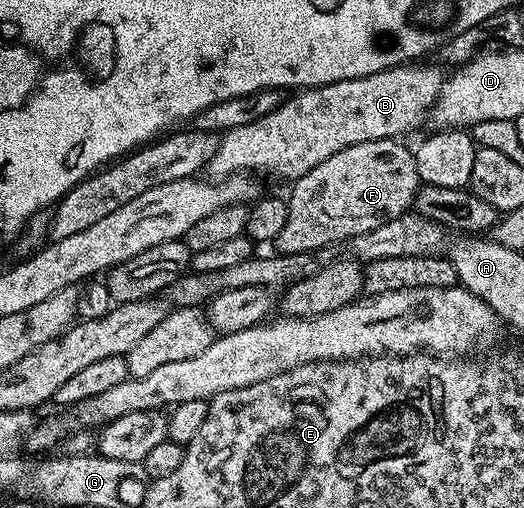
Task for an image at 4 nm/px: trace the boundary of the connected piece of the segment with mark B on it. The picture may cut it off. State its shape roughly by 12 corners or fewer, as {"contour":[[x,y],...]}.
{"contour":[[443,66],[295,92],[205,172],[297,179],[429,118]]}

